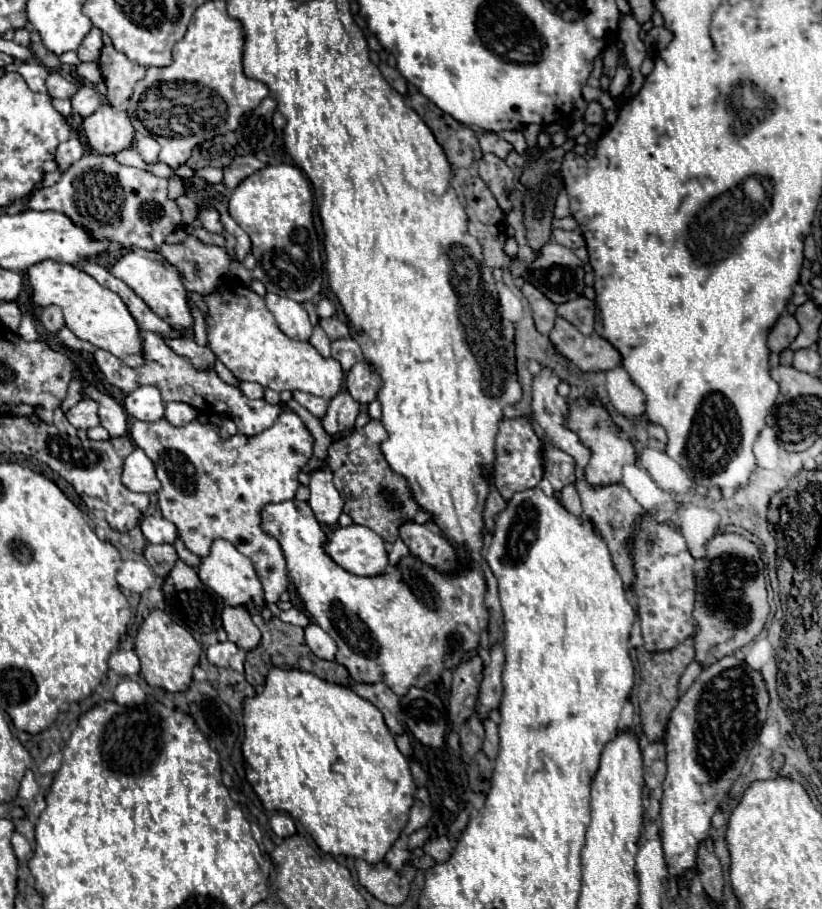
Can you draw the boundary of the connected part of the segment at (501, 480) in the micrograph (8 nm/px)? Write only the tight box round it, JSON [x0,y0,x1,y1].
[494,415,544,501]

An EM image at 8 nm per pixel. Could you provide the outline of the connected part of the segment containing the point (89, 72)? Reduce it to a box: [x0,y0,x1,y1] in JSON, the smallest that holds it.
[78,63,102,85]

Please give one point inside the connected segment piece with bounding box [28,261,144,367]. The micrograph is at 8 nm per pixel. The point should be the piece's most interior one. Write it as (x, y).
(92, 312)

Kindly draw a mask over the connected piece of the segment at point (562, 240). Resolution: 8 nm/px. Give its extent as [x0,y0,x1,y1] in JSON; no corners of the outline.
[552,229,586,249]

